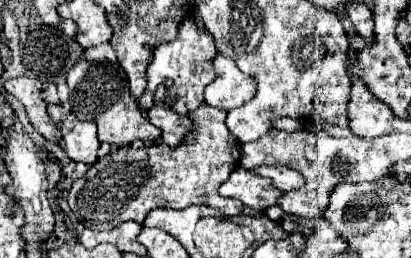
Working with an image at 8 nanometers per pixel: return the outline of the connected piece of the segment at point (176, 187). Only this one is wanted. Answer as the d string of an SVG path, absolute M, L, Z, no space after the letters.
M201 103L189 113L193 131L187 133L183 143L169 147L165 143L145 145L141 149L119 147L117 151L99 157L85 177L75 179L69 193L69 207L73 215L87 229L115 229L125 221L143 223L149 211L161 207L185 209L189 205L207 205L217 209L223 217L233 217L243 211L239 199L219 195L221 183L225 183L239 161L239 143L225 125L225 111Z

